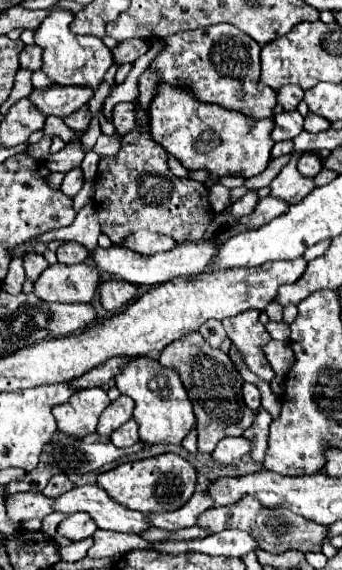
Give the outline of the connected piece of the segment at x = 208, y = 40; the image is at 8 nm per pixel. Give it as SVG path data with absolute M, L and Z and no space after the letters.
M220 23L208 29L170 35L164 39L164 43L166 49L152 61L152 67L160 71L160 81L182 85L204 103L216 103L254 119L272 117L276 91L258 89L260 45L244 31L236 29L230 23Z

